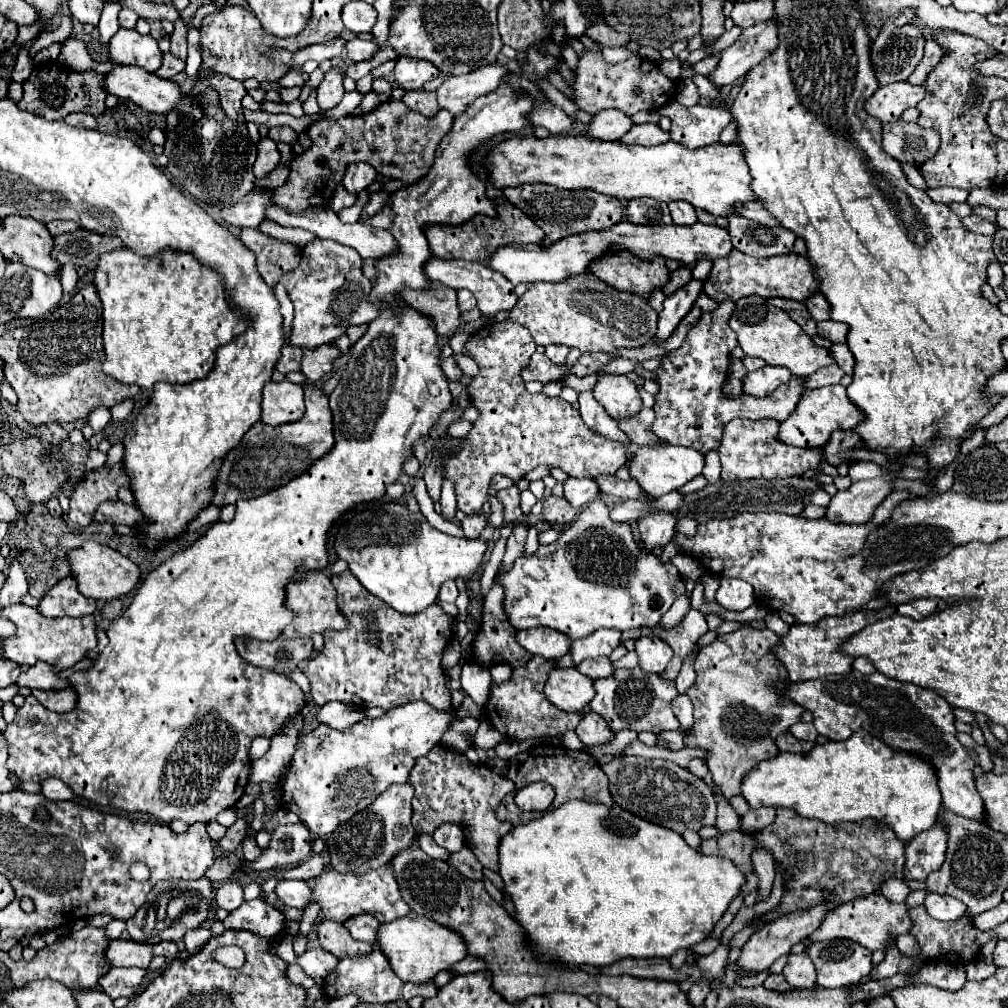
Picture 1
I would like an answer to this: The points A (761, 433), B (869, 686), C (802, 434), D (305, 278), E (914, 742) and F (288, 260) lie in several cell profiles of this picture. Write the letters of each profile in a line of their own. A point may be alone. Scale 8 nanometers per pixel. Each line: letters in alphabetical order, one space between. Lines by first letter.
A
B E
C
D
F

